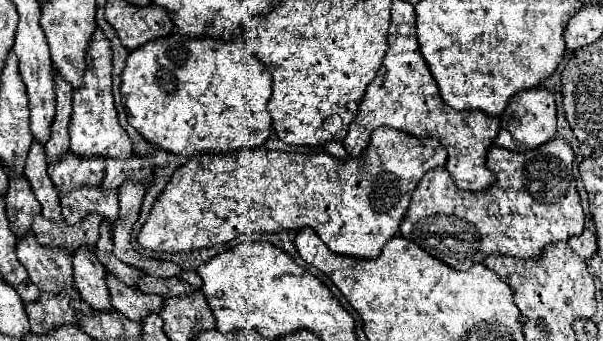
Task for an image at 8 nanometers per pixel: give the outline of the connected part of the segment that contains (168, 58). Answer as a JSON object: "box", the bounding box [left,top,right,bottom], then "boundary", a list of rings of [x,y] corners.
{"box":[121,33,271,155],"boundary":[[[171,33],[169,37],[163,37],[161,41],[149,41],[149,45],[141,45],[141,49],[135,49],[129,53],[125,69],[121,73],[121,95],[123,105],[127,109],[129,123],[151,143],[159,145],[161,149],[167,149],[177,155],[197,155],[197,153],[229,153],[233,149],[255,149],[265,143],[265,139],[271,135],[271,115],[267,113],[267,101],[271,97],[271,73],[269,69],[259,61],[259,57],[253,57],[253,53],[245,51],[245,39],[233,37],[231,41],[217,41],[211,37],[205,39],[191,39],[181,33]]]}

